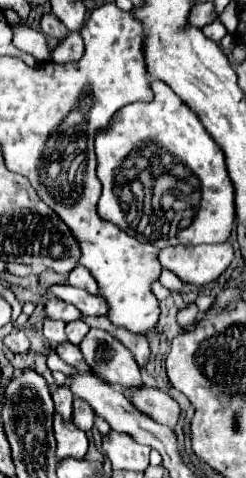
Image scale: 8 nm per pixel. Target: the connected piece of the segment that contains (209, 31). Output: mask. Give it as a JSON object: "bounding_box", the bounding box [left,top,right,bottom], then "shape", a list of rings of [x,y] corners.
{"bounding_box":[202,19,226,43],"shape":[[[216,19],[216,21],[212,21],[210,25],[202,27],[202,33],[204,33],[204,35],[210,39],[210,41],[220,43],[220,39],[226,35],[226,27],[222,25],[222,21],[220,21],[220,19]]]}

